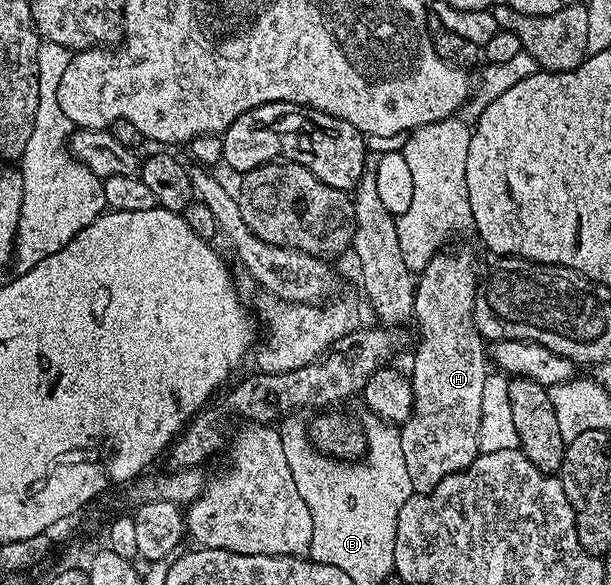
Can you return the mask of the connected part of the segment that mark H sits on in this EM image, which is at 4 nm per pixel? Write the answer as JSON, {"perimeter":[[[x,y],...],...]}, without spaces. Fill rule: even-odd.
{"perimeter":[[[445,247],[432,256],[416,280],[412,315],[415,323],[420,323],[420,345],[416,348],[416,357],[412,360],[412,374],[410,373],[413,390],[412,413],[402,424],[399,433],[406,474],[410,474],[410,482],[417,493],[431,491],[447,475],[462,471],[481,454],[482,386],[486,386],[486,378],[490,374],[490,360],[486,355],[485,341],[472,321],[478,291],[476,264],[470,253],[452,247]]]}

